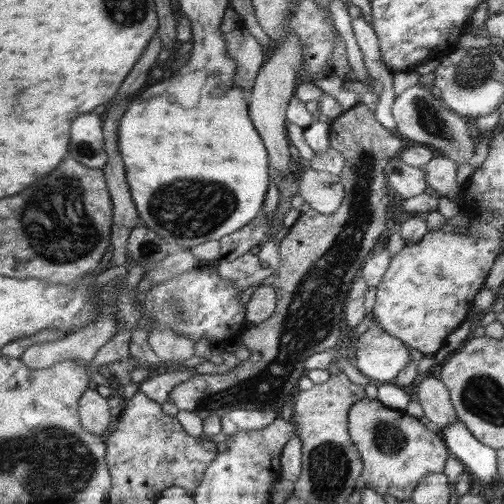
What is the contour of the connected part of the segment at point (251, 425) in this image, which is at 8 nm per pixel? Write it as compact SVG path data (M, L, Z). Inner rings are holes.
M235 409L221 417L222 434L232 436L242 430L264 429L278 416L279 414L272 410L260 412Z

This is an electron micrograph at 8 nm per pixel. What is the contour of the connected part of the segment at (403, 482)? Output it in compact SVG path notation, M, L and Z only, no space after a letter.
M369 397L363 398L351 407L348 412L348 432L362 459L363 468L360 476L366 487L382 496L391 494L400 501L411 498L420 477L428 472L443 472L449 456L448 447L440 433L428 430L420 419L412 417L405 410L391 410Z

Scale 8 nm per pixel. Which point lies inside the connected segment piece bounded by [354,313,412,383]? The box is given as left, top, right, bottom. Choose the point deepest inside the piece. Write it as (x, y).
(380, 356)

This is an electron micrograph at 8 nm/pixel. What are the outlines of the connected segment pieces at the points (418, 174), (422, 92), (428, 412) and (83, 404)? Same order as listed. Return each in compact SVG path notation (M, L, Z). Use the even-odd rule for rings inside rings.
M397 156L388 161L384 173L387 176L387 184L394 188L399 200L418 196L426 189L423 168L410 166Z
M420 84L406 88L396 97L392 105L392 116L397 125L396 134L409 145L420 144L432 147L438 150L441 156L456 161L457 166L465 164L474 156L476 140L471 122L446 108L443 101L433 95L429 88Z
M432 375L421 377L416 383L414 393L417 393L424 417L434 422L439 429L442 430L459 420L449 390L440 379Z
M86 388L86 392L79 398L78 415L86 432L103 437L110 431L111 408L106 397L102 397L97 390Z

